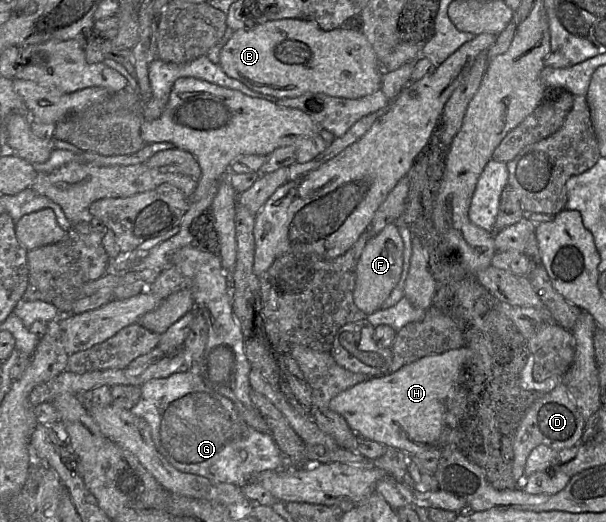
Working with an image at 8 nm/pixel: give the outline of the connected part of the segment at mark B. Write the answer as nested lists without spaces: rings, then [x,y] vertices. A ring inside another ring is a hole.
[[[281,19],[235,31],[221,47],[218,65],[250,90],[277,99],[306,93],[359,99],[380,90],[385,72],[361,31],[324,31],[316,23],[301,19]]]

